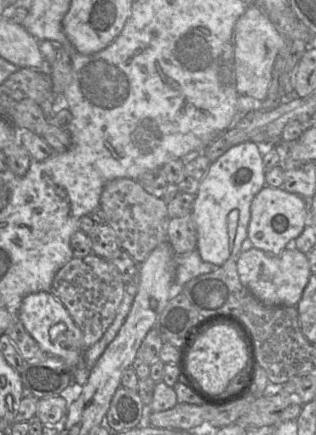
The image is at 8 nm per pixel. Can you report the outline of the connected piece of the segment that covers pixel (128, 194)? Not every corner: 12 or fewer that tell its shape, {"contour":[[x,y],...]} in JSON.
{"contour":[[116,178],[99,207],[138,264],[168,240],[167,204]]}

